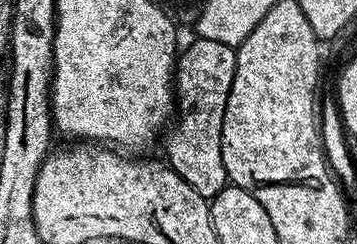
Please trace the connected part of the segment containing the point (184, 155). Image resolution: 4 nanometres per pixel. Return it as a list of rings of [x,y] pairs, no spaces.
[[[201,37],[195,40],[195,43],[190,43],[187,47],[185,44],[184,50],[176,60],[174,69],[176,118],[165,136],[165,139],[167,138],[165,158],[170,168],[180,177],[184,177],[184,181],[188,181],[188,185],[192,185],[192,189],[196,189],[200,197],[212,201],[228,186],[224,169],[222,130],[228,93],[232,89],[236,73],[238,52],[235,48],[224,45],[224,41],[208,41]]]

